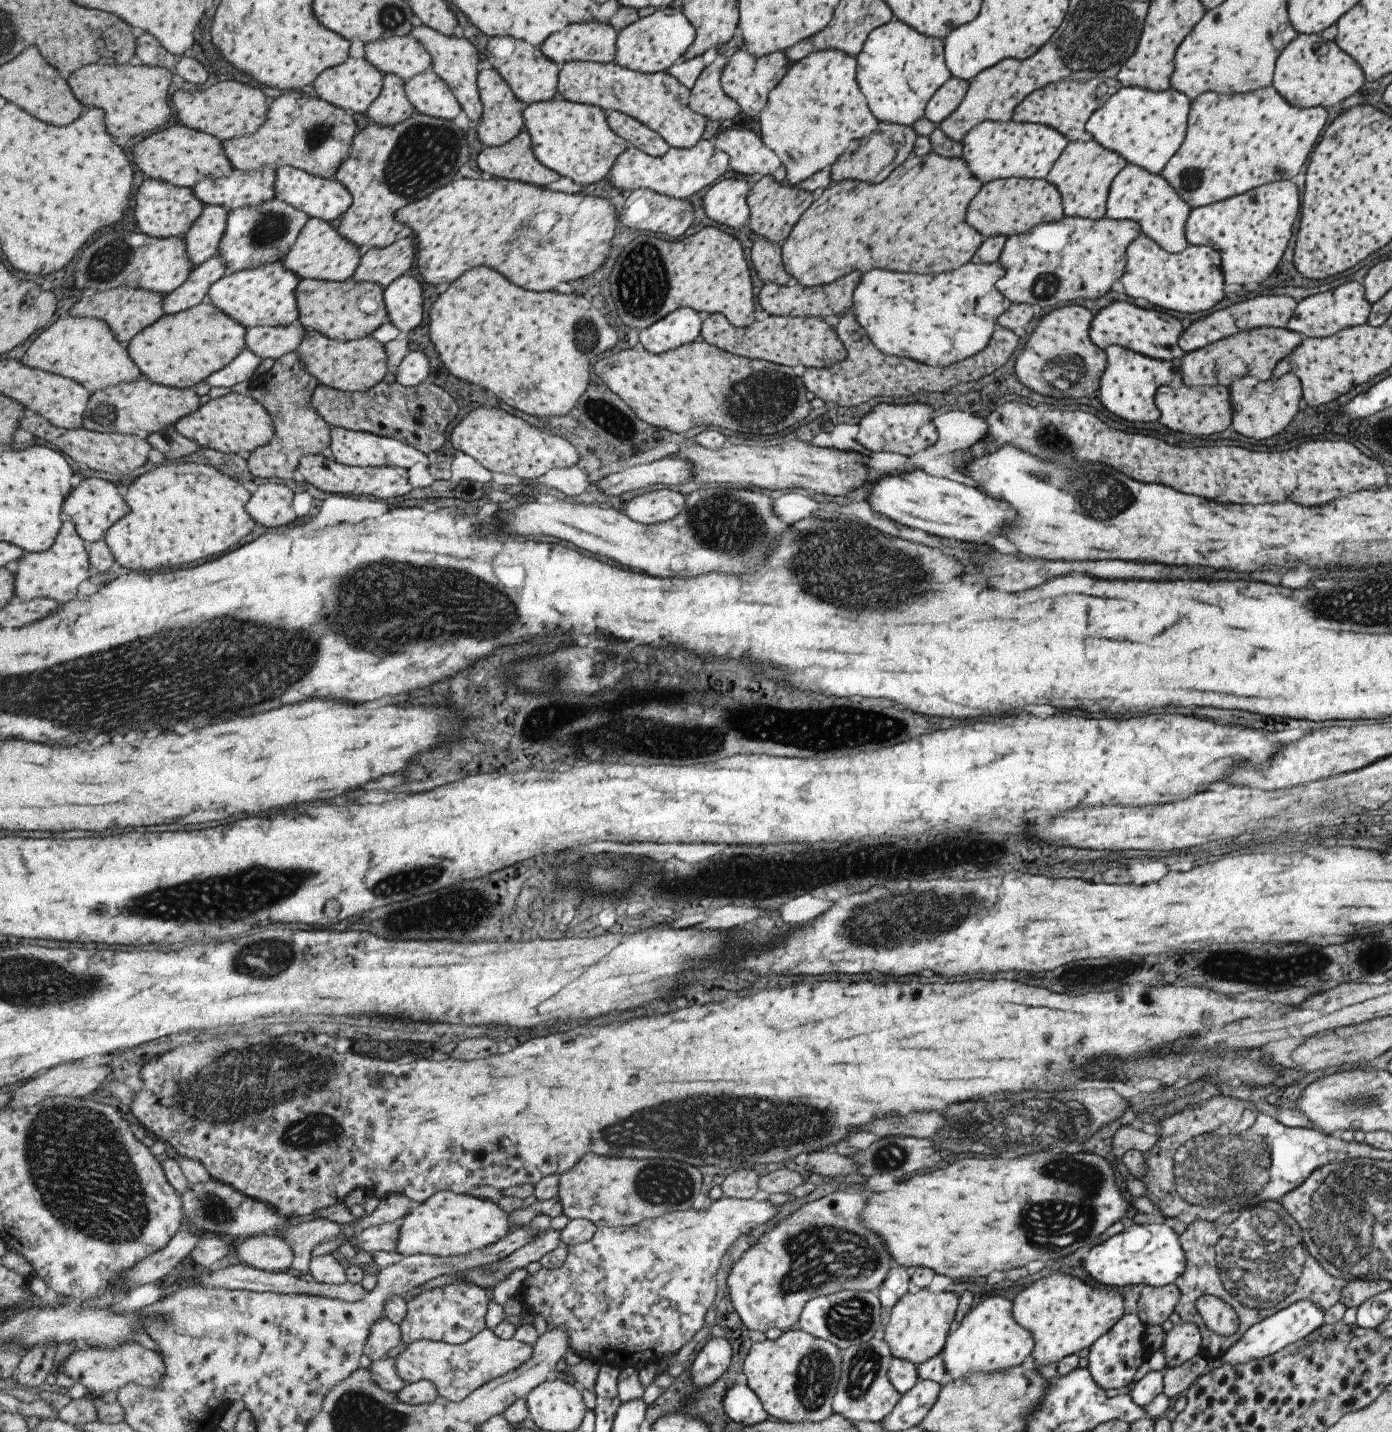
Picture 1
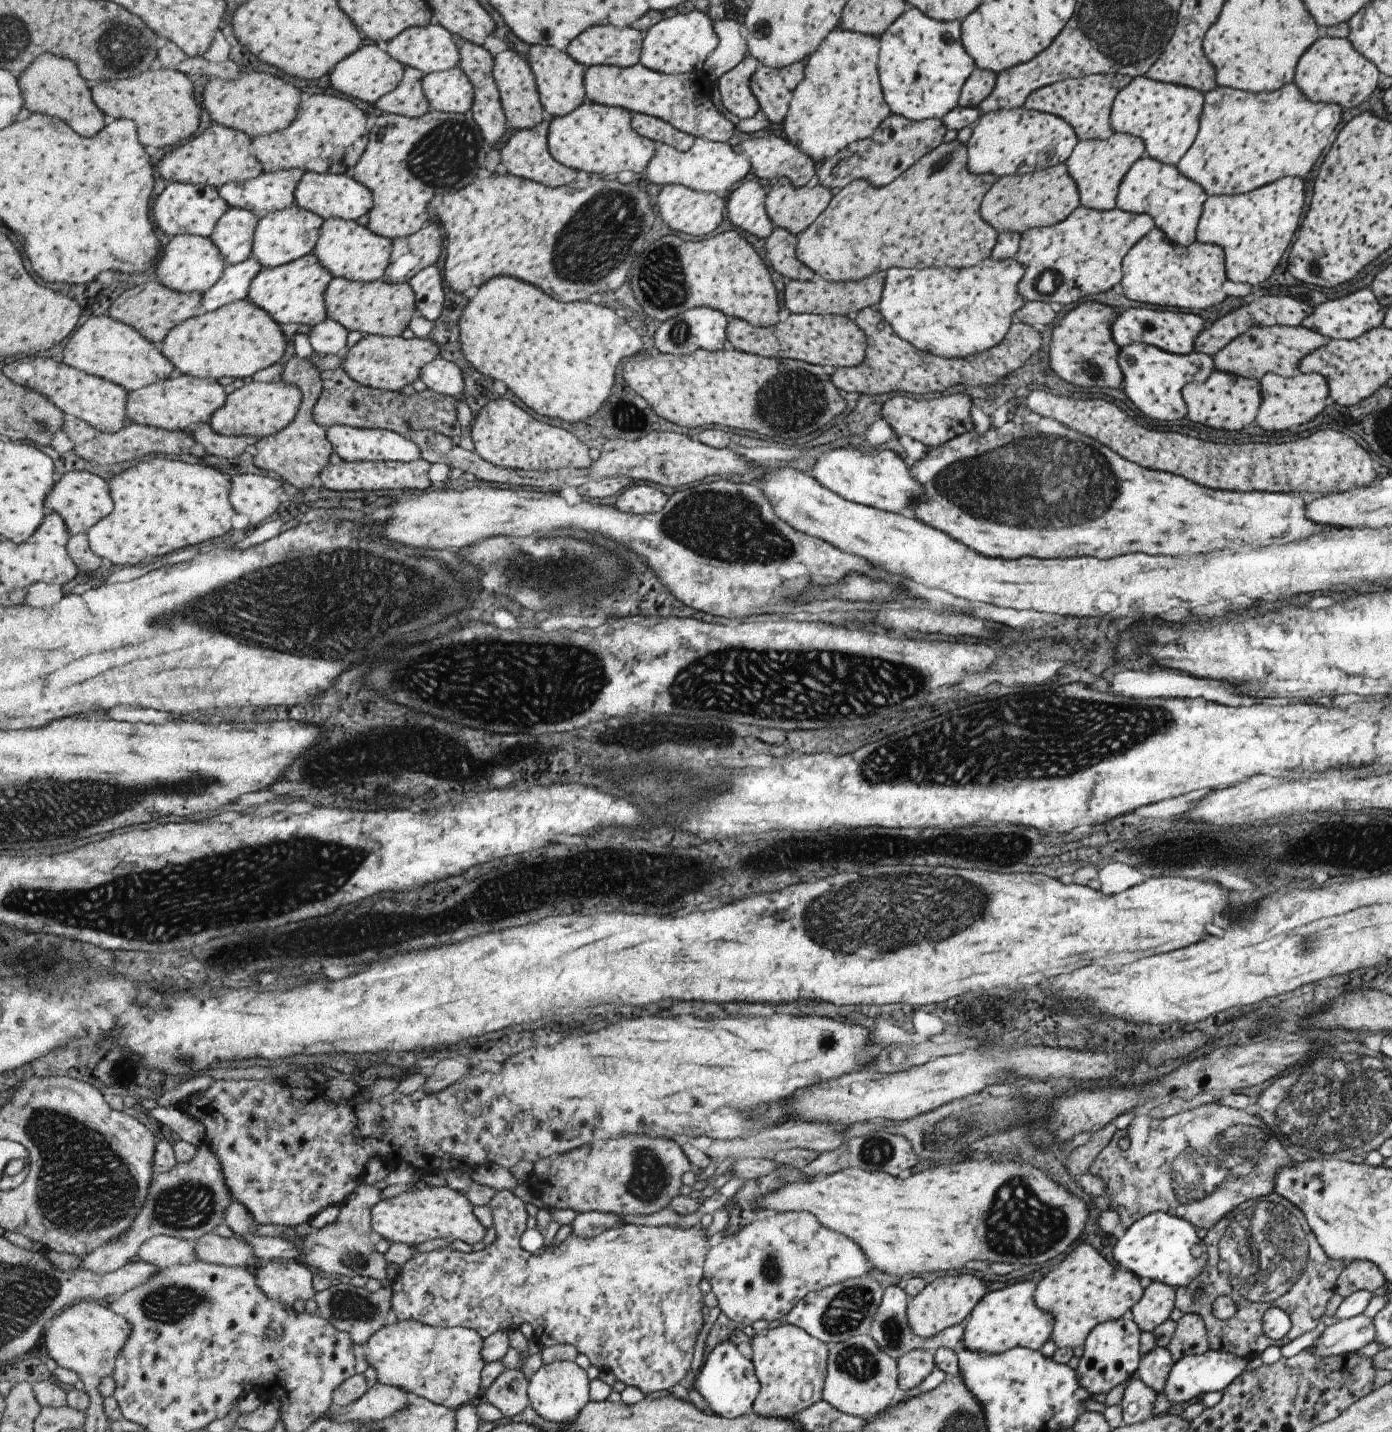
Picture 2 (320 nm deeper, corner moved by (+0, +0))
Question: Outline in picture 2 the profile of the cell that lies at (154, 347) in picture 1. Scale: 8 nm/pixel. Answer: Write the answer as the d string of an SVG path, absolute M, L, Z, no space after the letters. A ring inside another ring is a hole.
M249 299L193 317L175 327L166 338L165 356L169 356L183 374L204 379L233 376L245 380L280 362L287 350L287 338L279 323Z

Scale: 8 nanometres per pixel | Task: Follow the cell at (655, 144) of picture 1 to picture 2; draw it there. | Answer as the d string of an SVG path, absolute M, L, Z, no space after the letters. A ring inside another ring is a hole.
M632 113L632 128L642 137L654 143L672 146L678 151L686 151L694 143L694 136L677 130L668 121L662 121L643 113Z

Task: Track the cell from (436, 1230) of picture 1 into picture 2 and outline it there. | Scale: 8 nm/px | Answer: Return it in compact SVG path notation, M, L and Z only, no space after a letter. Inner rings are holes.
M425 1184L396 1197L381 1199L372 1210L372 1223L377 1237L392 1243L423 1244L433 1238L447 1238L449 1242L463 1241L473 1246L485 1238L485 1226L475 1218L473 1203L461 1191L451 1187Z

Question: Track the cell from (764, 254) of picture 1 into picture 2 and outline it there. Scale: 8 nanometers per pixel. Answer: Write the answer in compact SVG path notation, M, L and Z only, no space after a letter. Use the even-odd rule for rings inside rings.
M775 227L765 238L765 256L781 276L790 280L808 281L815 274L795 256L796 237L781 227Z

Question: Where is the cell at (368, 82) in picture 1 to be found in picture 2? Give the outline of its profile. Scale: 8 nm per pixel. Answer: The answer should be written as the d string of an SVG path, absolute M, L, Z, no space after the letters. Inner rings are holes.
M375 43L362 46L357 52L342 60L329 75L333 86L341 94L376 104L382 96L392 93L400 86L405 71L406 66L393 58L384 45Z

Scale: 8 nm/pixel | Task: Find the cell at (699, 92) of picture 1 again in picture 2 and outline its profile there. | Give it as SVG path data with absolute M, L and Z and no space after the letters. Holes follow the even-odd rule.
M745 55L741 62L725 71L717 80L723 108L741 120L753 116L760 109L749 88L749 79L760 65L758 60Z

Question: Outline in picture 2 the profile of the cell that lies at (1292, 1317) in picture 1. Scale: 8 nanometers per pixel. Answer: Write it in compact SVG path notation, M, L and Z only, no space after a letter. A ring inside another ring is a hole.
M1209 1350L1200 1355L1182 1356L1171 1365L1159 1393L1168 1398L1172 1405L1183 1404L1188 1399L1197 1398L1201 1394L1221 1391L1243 1372L1247 1361L1233 1353L1226 1353L1221 1350Z

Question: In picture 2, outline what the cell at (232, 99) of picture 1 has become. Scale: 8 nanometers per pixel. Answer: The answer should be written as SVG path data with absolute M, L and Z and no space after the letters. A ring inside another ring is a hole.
M251 72L237 80L210 79L203 90L205 108L213 118L210 123L219 123L255 137L289 128L297 118L297 110L302 107L301 94L297 85L267 72Z

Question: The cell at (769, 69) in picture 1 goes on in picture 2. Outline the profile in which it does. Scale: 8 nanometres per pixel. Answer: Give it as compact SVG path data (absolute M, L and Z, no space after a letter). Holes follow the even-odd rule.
M795 62L780 69L760 65L749 79L749 88L769 122L785 118L793 89L803 78L804 64Z

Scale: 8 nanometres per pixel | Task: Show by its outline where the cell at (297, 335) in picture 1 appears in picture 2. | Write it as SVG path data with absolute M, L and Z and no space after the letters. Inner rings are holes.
M327 318L316 327L303 331L308 334L309 342L315 352L340 356L341 350L347 346L350 330L340 322Z

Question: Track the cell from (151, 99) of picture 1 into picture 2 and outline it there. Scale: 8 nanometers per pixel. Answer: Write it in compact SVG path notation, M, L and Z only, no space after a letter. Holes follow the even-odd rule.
M151 69L131 79L103 80L101 86L95 88L95 84L92 84L92 88L93 98L105 114L137 122L139 136L145 146L181 146L188 142L201 126L201 104L195 96L195 86L189 75L181 71Z

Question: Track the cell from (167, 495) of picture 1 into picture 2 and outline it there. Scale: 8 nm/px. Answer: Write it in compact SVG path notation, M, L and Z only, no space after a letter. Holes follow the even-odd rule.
M150 457L121 471L109 484L115 504L114 511L94 524L87 534L93 552L108 558L113 564L141 564L145 558L167 556L175 550L183 550L187 546L195 546L199 542L233 532L233 516L238 512L231 500L231 480L227 478L227 474L213 466L197 466L171 458Z

